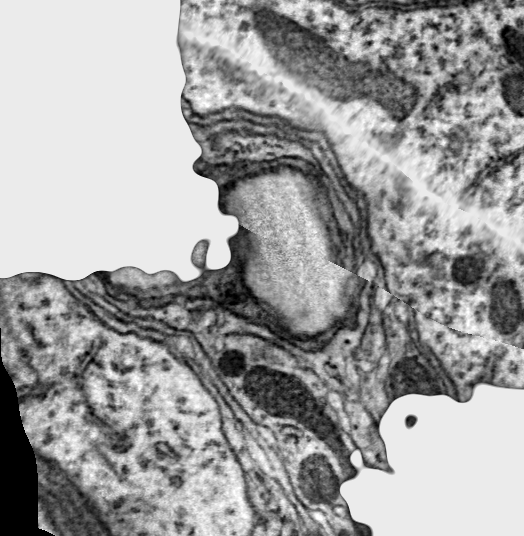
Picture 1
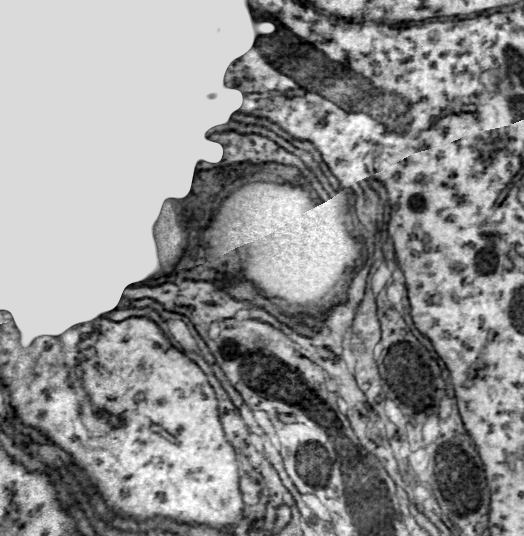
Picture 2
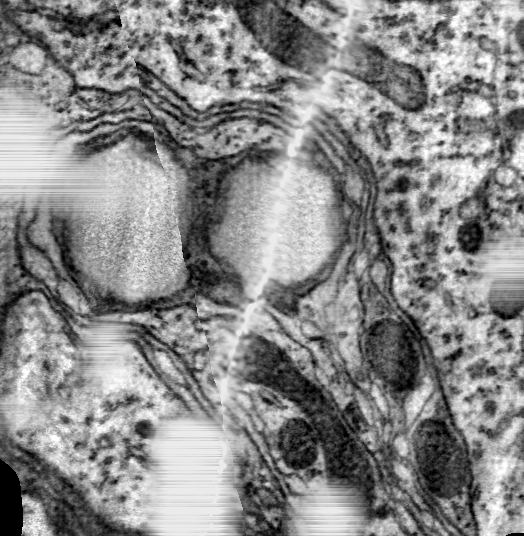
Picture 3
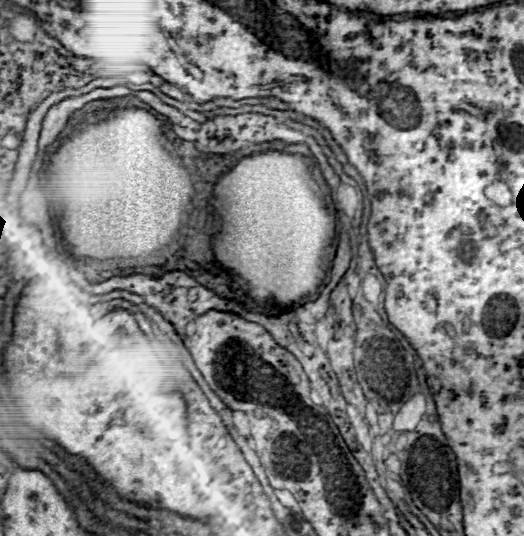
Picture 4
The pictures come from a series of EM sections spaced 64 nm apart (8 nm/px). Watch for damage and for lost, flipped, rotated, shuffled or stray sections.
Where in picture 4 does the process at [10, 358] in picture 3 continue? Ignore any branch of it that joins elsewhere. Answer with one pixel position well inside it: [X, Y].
[117, 402]

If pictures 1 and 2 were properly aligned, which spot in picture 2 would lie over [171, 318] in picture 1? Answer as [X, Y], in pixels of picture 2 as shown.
[167, 304]

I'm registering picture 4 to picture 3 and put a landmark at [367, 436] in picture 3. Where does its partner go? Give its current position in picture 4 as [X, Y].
[361, 453]

